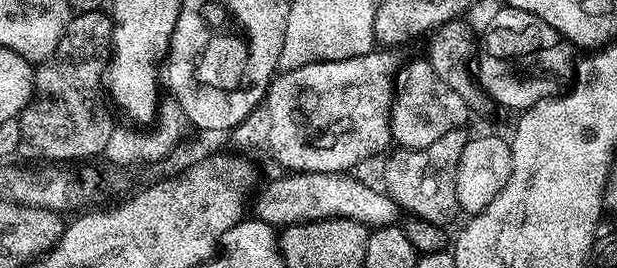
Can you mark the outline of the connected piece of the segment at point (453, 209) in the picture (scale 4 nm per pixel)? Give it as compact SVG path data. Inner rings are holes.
M457 127L419 151L398 149L395 155L387 154L386 168L382 171L386 194L405 214L407 211L434 227L452 222L460 215L456 197L456 169L460 165L460 153L464 153L464 145L468 145L471 138L471 132L466 127Z

